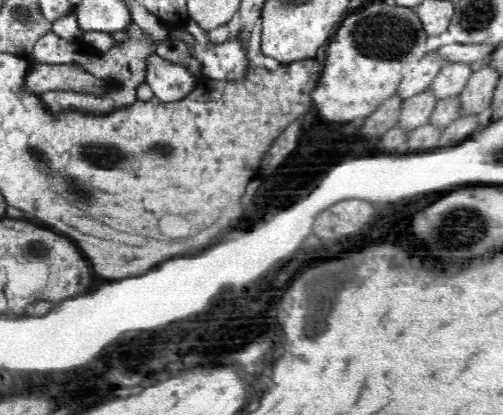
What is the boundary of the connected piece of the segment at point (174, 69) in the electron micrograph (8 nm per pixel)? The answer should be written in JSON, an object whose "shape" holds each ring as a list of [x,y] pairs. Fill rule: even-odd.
{"shape":[[[155,54],[145,63],[146,82],[137,86],[138,100],[148,101],[155,96],[162,102],[178,101],[195,88],[198,75],[189,73],[182,64],[163,60]]]}

